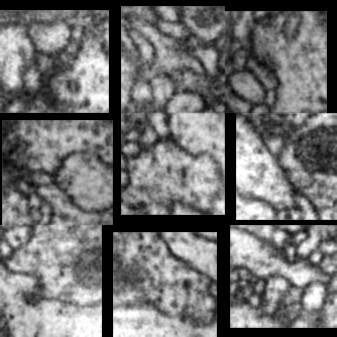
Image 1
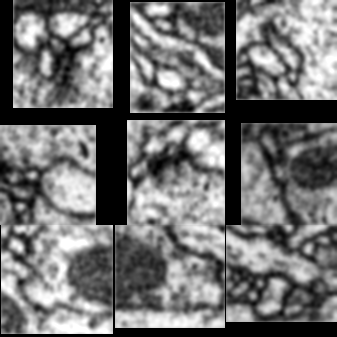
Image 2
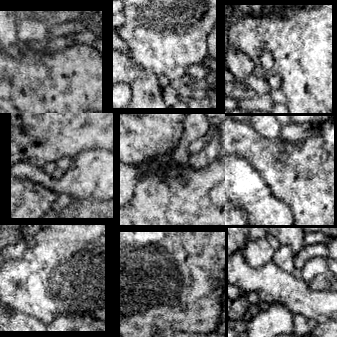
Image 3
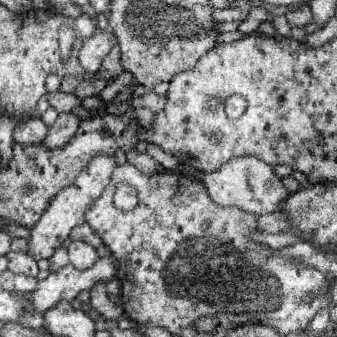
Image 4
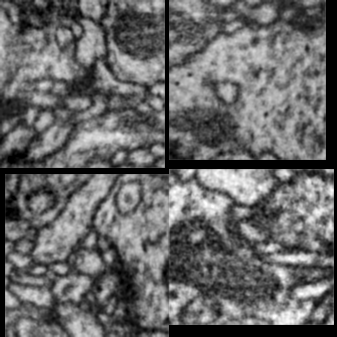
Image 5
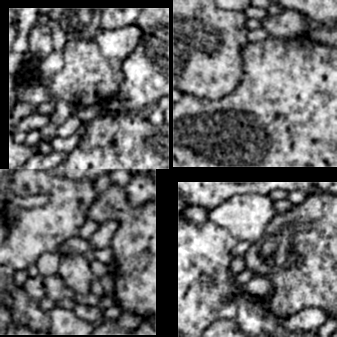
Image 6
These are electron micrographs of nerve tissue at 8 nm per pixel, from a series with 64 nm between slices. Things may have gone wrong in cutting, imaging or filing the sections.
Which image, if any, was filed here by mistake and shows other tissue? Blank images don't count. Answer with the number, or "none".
none

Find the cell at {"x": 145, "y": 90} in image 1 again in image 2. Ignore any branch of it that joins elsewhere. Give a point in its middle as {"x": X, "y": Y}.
{"x": 146, "y": 64}

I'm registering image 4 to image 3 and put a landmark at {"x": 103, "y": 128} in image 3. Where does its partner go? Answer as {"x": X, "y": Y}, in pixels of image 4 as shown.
{"x": 244, "y": 135}

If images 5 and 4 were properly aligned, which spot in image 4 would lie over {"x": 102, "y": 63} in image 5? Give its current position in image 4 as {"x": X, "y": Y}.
{"x": 111, "y": 59}

